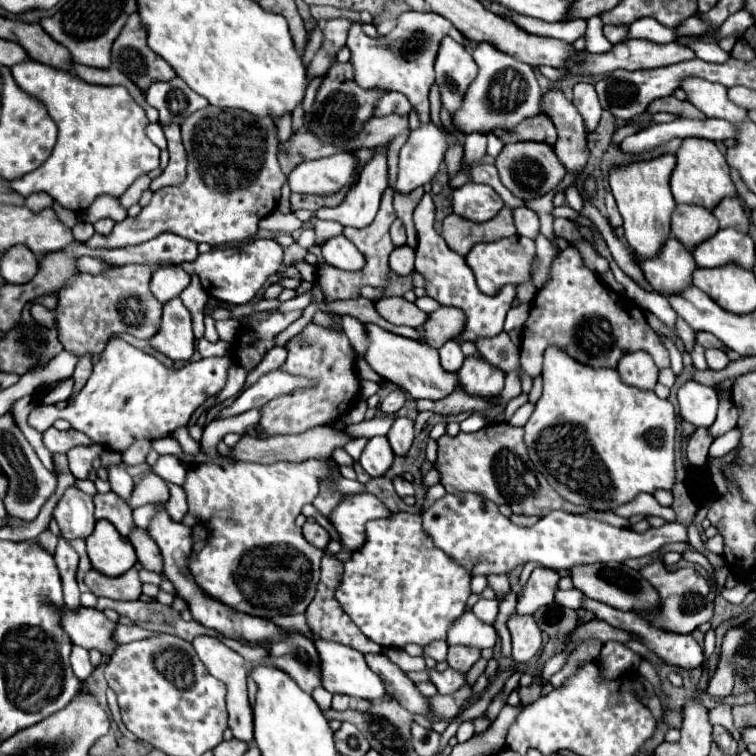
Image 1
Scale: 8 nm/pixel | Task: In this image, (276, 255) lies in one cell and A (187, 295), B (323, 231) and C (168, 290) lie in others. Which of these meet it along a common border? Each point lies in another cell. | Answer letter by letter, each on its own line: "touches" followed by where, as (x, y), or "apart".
A: touches (200, 284)
B: apart
C: touches (182, 269)

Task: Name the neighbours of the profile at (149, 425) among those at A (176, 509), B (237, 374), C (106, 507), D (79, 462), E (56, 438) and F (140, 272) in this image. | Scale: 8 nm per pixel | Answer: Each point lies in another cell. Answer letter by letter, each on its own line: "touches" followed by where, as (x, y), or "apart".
A: apart
B: touches (227, 379)
C: apart
D: touches (100, 443)
E: touches (83, 432)
F: touches (106, 342)

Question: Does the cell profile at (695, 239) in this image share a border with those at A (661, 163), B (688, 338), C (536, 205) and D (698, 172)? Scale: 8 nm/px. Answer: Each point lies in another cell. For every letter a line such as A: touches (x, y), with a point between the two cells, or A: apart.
A: touches (670, 219)
B: apart
C: apart
D: touches (695, 206)

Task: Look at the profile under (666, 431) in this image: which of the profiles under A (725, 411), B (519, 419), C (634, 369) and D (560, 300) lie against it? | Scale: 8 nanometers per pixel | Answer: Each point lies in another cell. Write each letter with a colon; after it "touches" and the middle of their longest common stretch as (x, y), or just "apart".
A: apart
B: touches (529, 416)
C: touches (630, 384)
D: touches (573, 358)

